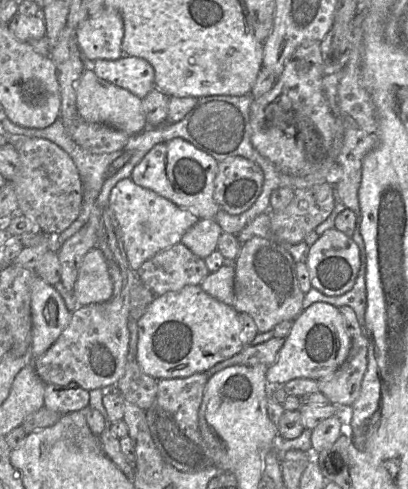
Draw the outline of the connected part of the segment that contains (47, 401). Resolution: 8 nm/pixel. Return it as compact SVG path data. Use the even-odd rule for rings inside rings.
M75 382L68 386L45 384L44 406L49 410L67 414L87 407L89 400L89 391L81 388Z

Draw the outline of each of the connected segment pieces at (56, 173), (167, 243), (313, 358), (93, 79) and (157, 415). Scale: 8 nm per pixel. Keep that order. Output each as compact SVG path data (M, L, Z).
M18 135L10 137L20 159L20 170L13 180L9 181L17 196L19 212L45 234L63 232L76 220L82 207L82 182L75 163L62 148L49 140Z
M130 177L121 179L112 188L108 208L119 225L127 261L134 272L159 251L180 243L183 234L199 220L191 211L135 184Z
M315 302L293 320L292 328L284 339L275 362L267 367L266 381L269 385L281 385L295 378L309 378L320 381L330 377L346 360L352 345L352 338L346 330L344 317L337 307L328 303Z
M88 68L83 71L77 86L76 105L78 114L84 121L104 124L129 136L137 135L147 128L142 100L128 90L100 79Z
M206 373L158 379L155 401L145 411L151 437L163 461L186 473L196 473L214 466L198 424L198 412L207 380Z

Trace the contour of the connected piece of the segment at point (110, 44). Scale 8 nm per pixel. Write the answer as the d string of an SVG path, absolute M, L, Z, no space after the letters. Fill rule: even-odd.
M104 7L96 16L86 18L76 30L76 39L84 59L88 62L96 60L117 60L124 54L122 40L124 24L121 15L114 9Z

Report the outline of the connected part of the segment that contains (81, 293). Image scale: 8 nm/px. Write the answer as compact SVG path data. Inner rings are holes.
M99 247L83 257L72 294L79 306L106 302L113 296L109 265Z

